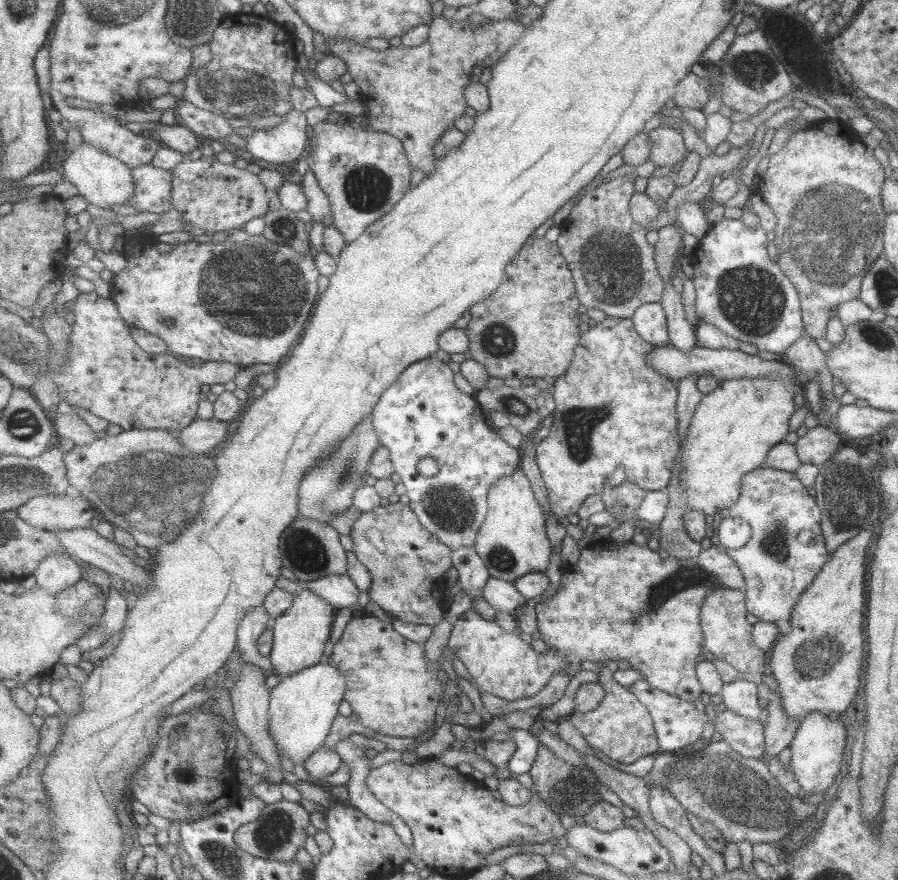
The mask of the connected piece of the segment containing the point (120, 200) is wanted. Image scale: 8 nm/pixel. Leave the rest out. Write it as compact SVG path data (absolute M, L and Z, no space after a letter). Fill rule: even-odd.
M90 142L82 143L78 149L64 160L64 176L70 180L91 204L111 210L116 204L129 204L136 194L137 180L134 169L119 157L104 152Z

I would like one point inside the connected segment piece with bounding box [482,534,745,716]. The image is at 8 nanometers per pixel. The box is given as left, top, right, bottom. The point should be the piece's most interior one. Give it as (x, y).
(621, 601)

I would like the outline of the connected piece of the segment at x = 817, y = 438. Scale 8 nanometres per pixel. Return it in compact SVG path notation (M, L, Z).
M819 425L810 428L795 444L798 456L803 463L819 467L840 448L841 437L836 431Z

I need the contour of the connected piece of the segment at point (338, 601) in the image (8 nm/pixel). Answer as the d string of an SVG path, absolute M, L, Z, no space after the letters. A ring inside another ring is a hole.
M348 574L328 575L313 581L302 583L307 588L311 588L320 596L324 597L330 604L335 604L338 608L350 608L360 602L359 584Z

